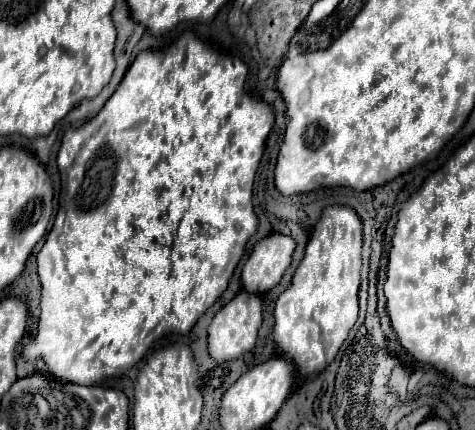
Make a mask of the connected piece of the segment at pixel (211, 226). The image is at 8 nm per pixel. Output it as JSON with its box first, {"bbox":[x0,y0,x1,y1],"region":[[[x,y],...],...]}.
{"bbox":[21,34,273,386],"region":[[[185,34],[185,38],[181,36],[175,44],[171,44],[169,48],[161,50],[161,52],[155,52],[155,50],[143,50],[137,54],[137,58],[133,60],[133,64],[129,66],[123,82],[117,86],[115,94],[107,100],[107,104],[99,110],[99,114],[95,118],[91,118],[87,124],[83,124],[81,128],[77,130],[69,130],[65,136],[63,136],[63,142],[61,142],[61,148],[59,148],[59,154],[57,154],[57,166],[59,166],[59,172],[61,172],[61,196],[59,196],[59,210],[57,210],[57,216],[55,216],[55,222],[53,222],[53,228],[51,232],[47,234],[47,240],[43,244],[43,248],[39,250],[37,254],[37,266],[39,266],[39,280],[41,280],[41,316],[39,316],[39,322],[37,322],[37,336],[31,344],[23,346],[21,354],[25,360],[41,360],[45,362],[47,370],[55,376],[55,378],[61,378],[65,382],[71,382],[71,384],[81,384],[81,386],[91,386],[95,384],[97,380],[103,380],[107,376],[113,376],[113,374],[123,374],[127,372],[131,366],[135,366],[143,356],[145,352],[149,350],[149,346],[165,336],[165,334],[187,334],[193,324],[199,320],[201,314],[205,314],[205,310],[225,292],[227,288],[227,282],[235,270],[235,266],[239,264],[241,256],[243,256],[243,250],[245,250],[245,244],[247,240],[255,234],[257,230],[257,216],[253,212],[253,204],[251,204],[251,196],[253,196],[253,178],[255,178],[255,172],[257,172],[257,166],[259,166],[259,160],[263,156],[263,146],[265,146],[265,140],[267,140],[267,134],[273,126],[273,110],[261,102],[261,100],[255,100],[251,98],[243,84],[245,84],[245,76],[247,76],[247,68],[243,66],[243,62],[239,60],[233,60],[229,56],[225,56],[223,52],[219,50],[213,50],[211,46],[207,46],[205,42],[201,42],[195,34]]]}

